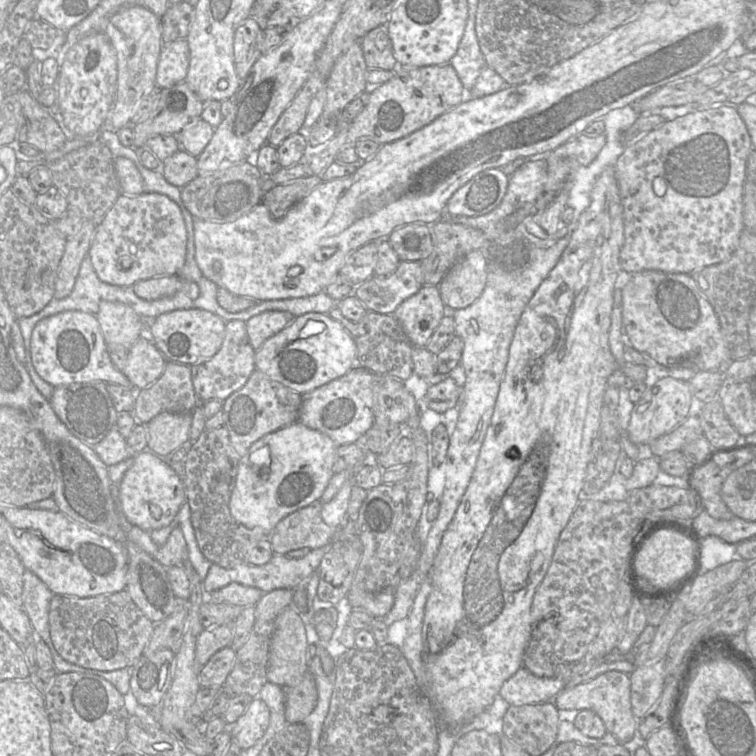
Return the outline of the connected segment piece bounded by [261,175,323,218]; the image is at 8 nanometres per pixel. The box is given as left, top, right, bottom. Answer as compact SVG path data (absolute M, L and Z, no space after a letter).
M311 175L301 179L295 179L283 184L276 184L266 192L261 200L273 218L281 218L286 212L322 182L322 178Z

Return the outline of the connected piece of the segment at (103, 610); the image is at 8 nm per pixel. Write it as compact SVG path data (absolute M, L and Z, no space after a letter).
M125 590L87 598L54 595L50 601L52 643L64 660L83 668L113 671L134 666L151 639L154 625Z

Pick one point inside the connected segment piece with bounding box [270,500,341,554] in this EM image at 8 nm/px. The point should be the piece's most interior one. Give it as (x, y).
(304, 528)

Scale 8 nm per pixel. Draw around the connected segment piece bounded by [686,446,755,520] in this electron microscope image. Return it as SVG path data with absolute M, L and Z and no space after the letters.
M750 447L731 452L715 451L710 458L691 469L686 477L699 498L701 509L711 517L728 520L734 515L721 497L721 487L734 470L755 459Z

